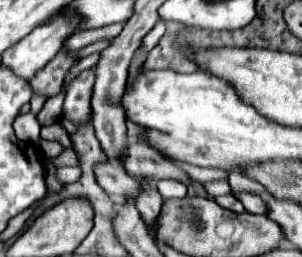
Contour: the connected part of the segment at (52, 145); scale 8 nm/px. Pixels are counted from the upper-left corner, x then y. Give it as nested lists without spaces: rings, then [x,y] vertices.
[[[40,140],[40,142],[38,142],[38,146],[40,146],[40,150],[42,150],[42,154],[44,154],[46,158],[58,158],[58,156],[64,152],[64,146],[60,146],[58,142]]]

